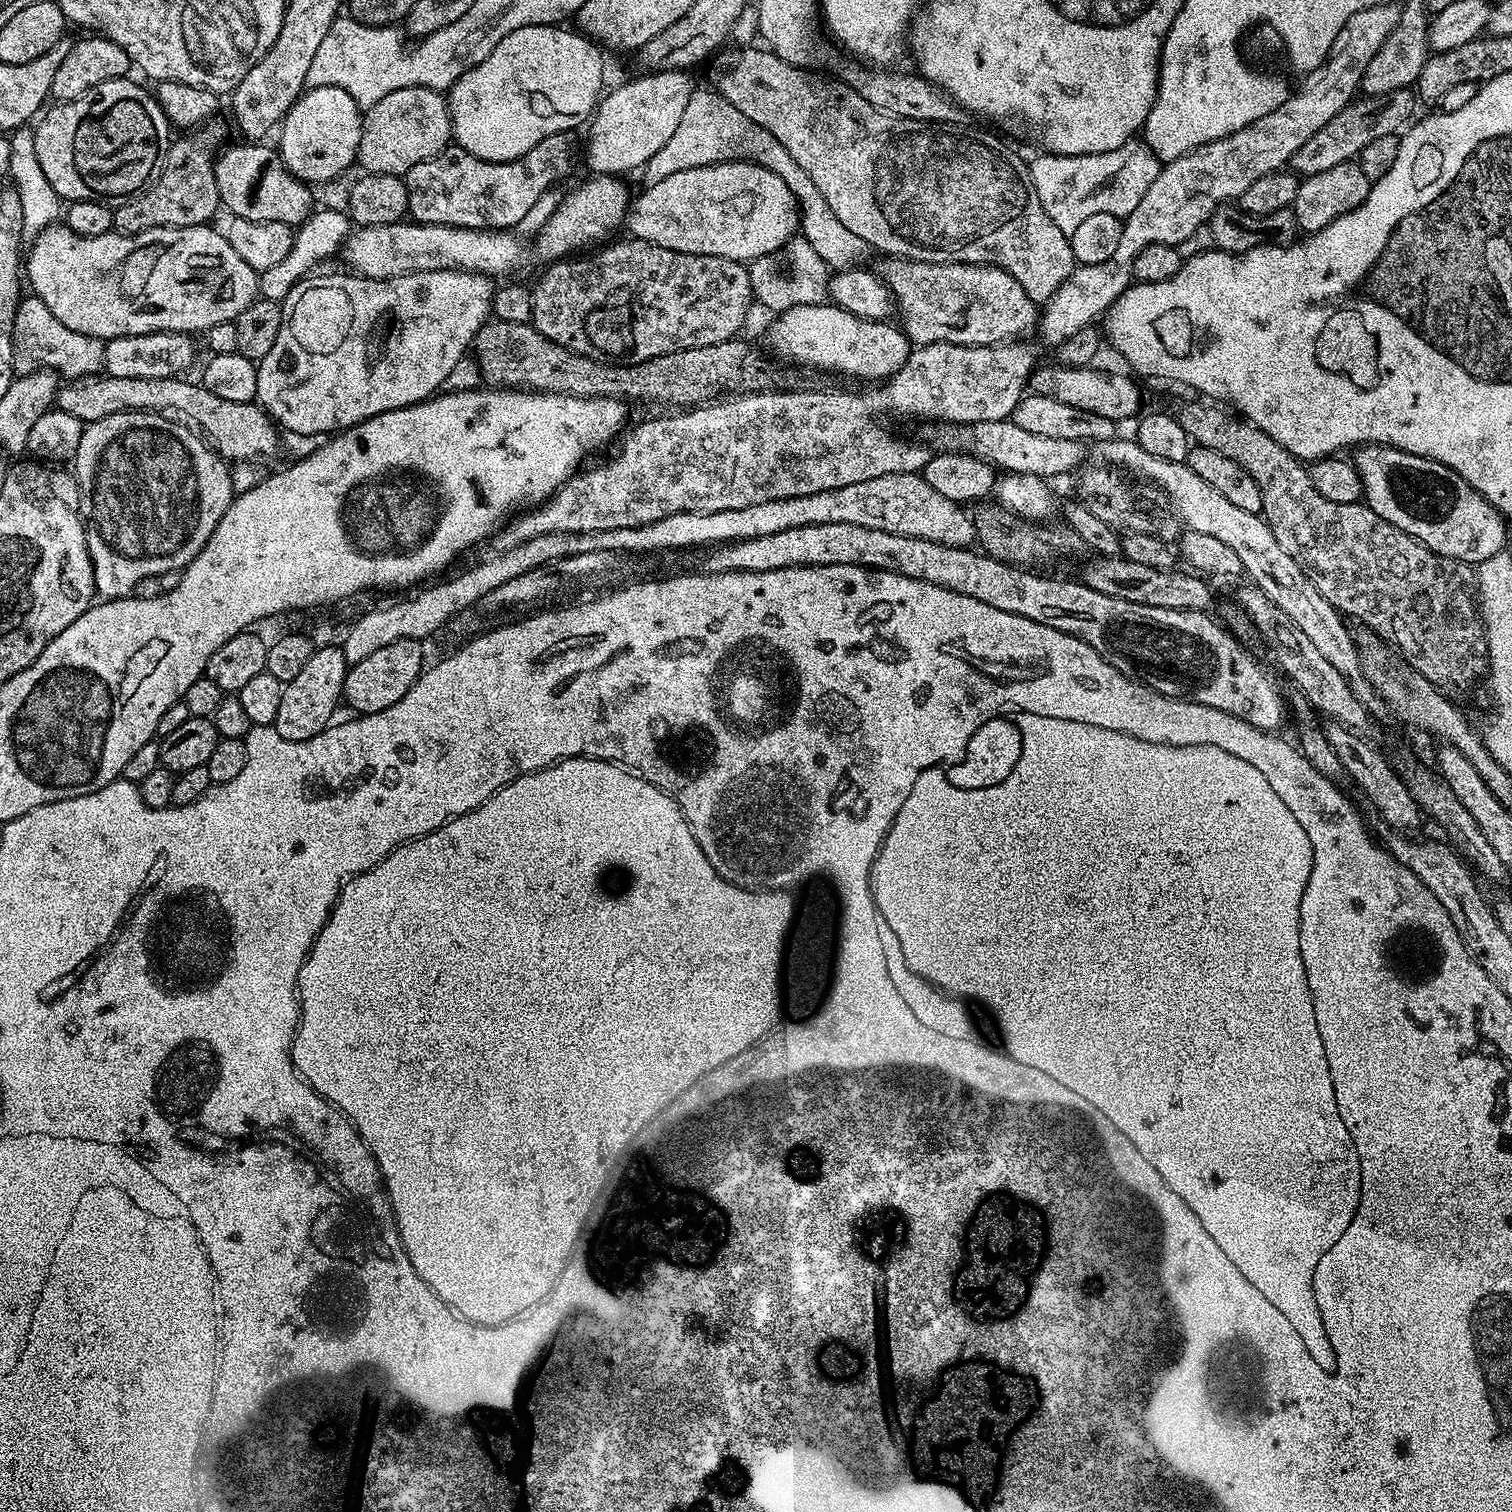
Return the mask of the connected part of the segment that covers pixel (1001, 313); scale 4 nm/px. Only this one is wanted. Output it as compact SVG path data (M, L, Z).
M892 258L887 261L886 283L891 288L899 309L902 308L902 332L916 346L930 344L966 344L1000 346L1015 341L1038 324L1038 308L1009 274L1000 268L983 264L918 264L915 260Z

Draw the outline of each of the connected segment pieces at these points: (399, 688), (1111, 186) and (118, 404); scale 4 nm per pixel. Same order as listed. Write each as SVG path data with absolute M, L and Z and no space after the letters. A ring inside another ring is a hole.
M398 640L388 646L382 646L380 650L369 654L362 662L349 667L348 677L344 680L345 699L353 704L360 714L386 710L386 706L394 706L410 686L420 677L422 669L425 667L424 648L420 640Z
M1136 138L1127 140L1114 150L1090 155L1041 155L1029 163L1031 180L1039 204L1067 236L1072 235L1083 219L1095 214L1112 214L1121 220L1130 215L1142 202L1143 195L1162 167L1148 145Z
M93 374L69 379L56 394L55 403L58 408L83 422L106 418L115 412L137 412L139 410L184 412L185 421L193 425L200 424L199 431L205 437L213 436L216 439L215 451L219 452L221 457L228 462L261 462L260 460L275 454L276 444L278 448L277 425L273 423L261 405L259 408L259 403L226 402L226 398L218 398L218 394L210 394L210 390L206 390L203 383L191 384L188 378L142 380L105 375L102 380L100 377L102 376Z

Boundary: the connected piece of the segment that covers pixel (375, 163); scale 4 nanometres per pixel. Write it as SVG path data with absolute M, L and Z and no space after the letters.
M409 86L406 88L399 88L390 94L386 94L386 98L382 98L378 102L374 102L374 106L367 109L363 113L362 134L360 135L360 150L358 153L359 167L364 167L363 171L368 174L375 174L377 176L398 176L403 178L414 166L418 166L418 162L426 162L430 158L434 158L442 151L443 148L449 147L450 141L453 139L452 135L452 116L448 113L447 99L437 89L422 88L419 86Z

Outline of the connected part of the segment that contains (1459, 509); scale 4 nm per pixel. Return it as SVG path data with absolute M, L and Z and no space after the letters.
M1364 446L1355 453L1354 463L1364 482L1364 497L1369 508L1398 530L1422 541L1432 552L1454 558L1463 564L1483 565L1484 561L1499 557L1504 548L1506 529L1492 505L1484 501L1454 470L1433 460L1387 446Z

